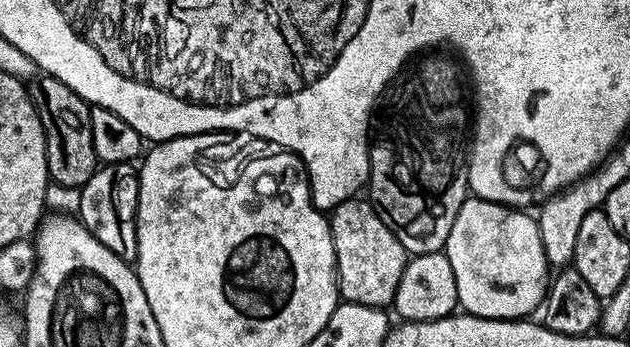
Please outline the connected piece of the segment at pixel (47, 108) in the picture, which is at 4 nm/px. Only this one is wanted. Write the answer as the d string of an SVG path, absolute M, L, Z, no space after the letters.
M37 75L28 82L29 98L35 103L35 111L43 123L47 143L47 167L49 176L65 189L80 190L99 168L95 147L91 139L90 106L82 97L75 95L59 79L48 75Z

